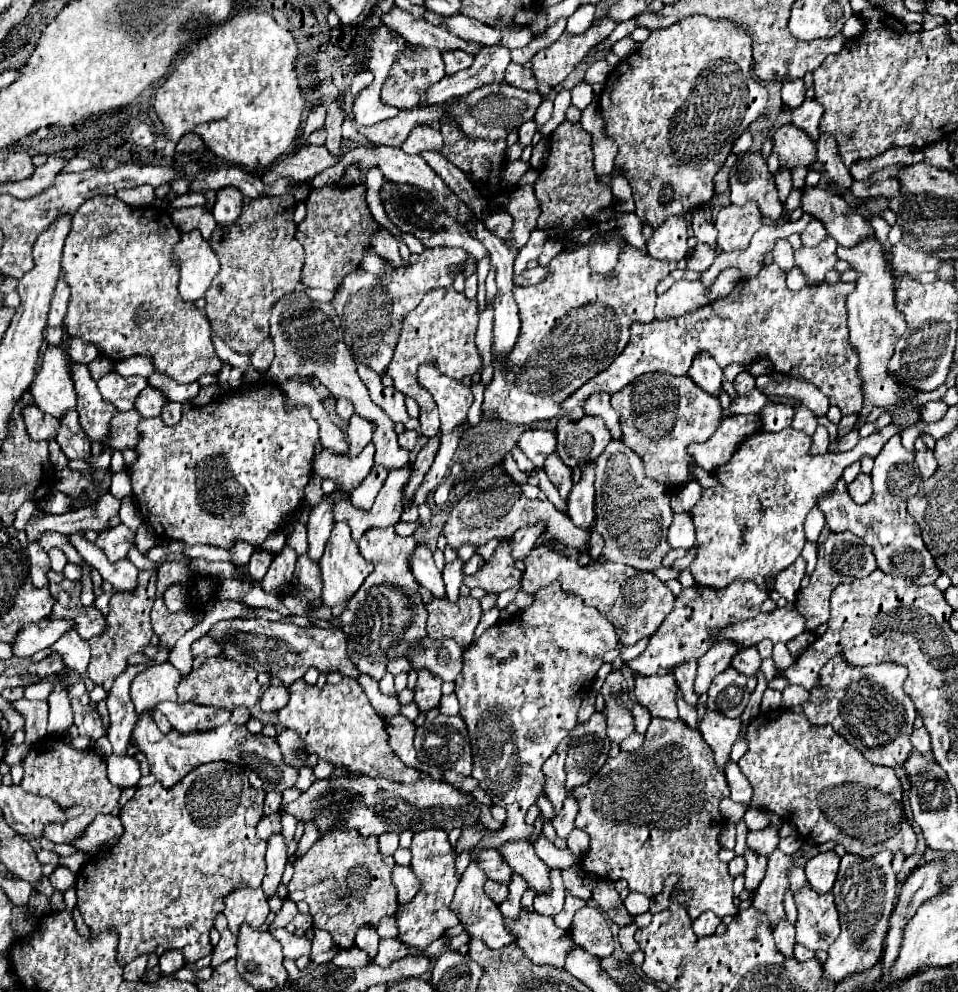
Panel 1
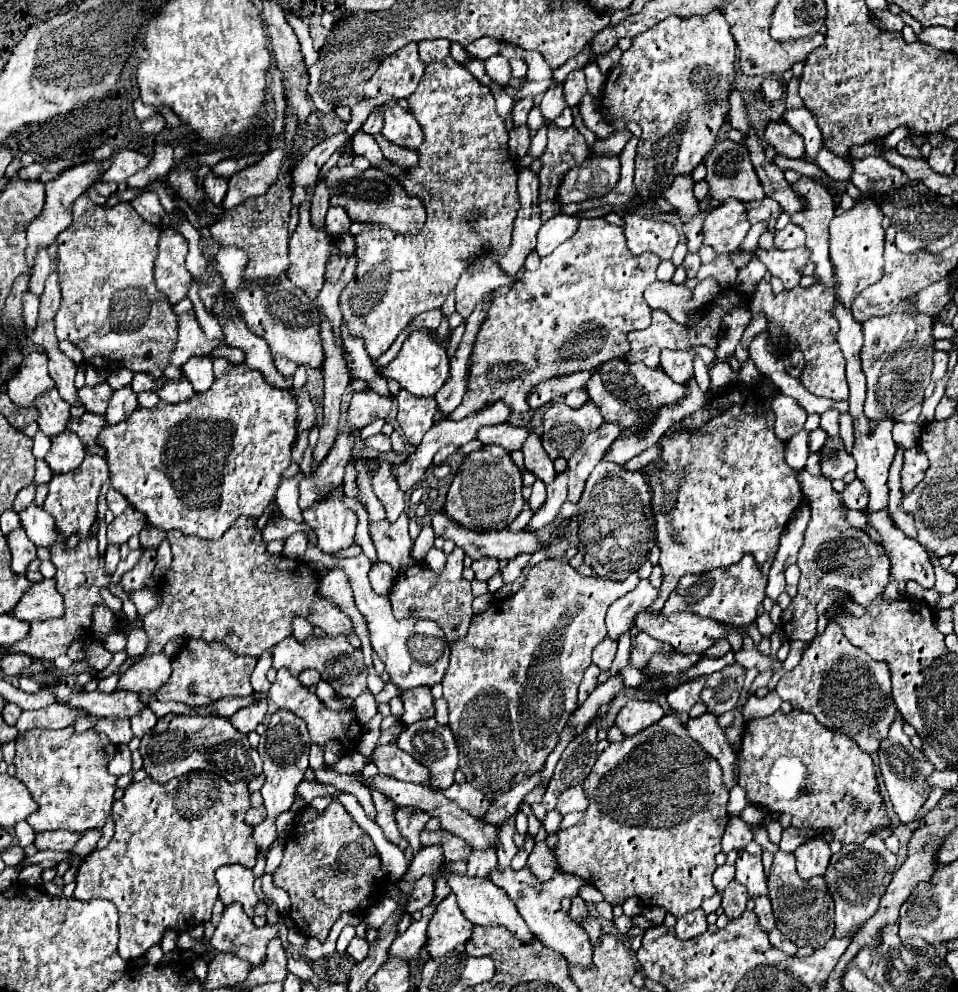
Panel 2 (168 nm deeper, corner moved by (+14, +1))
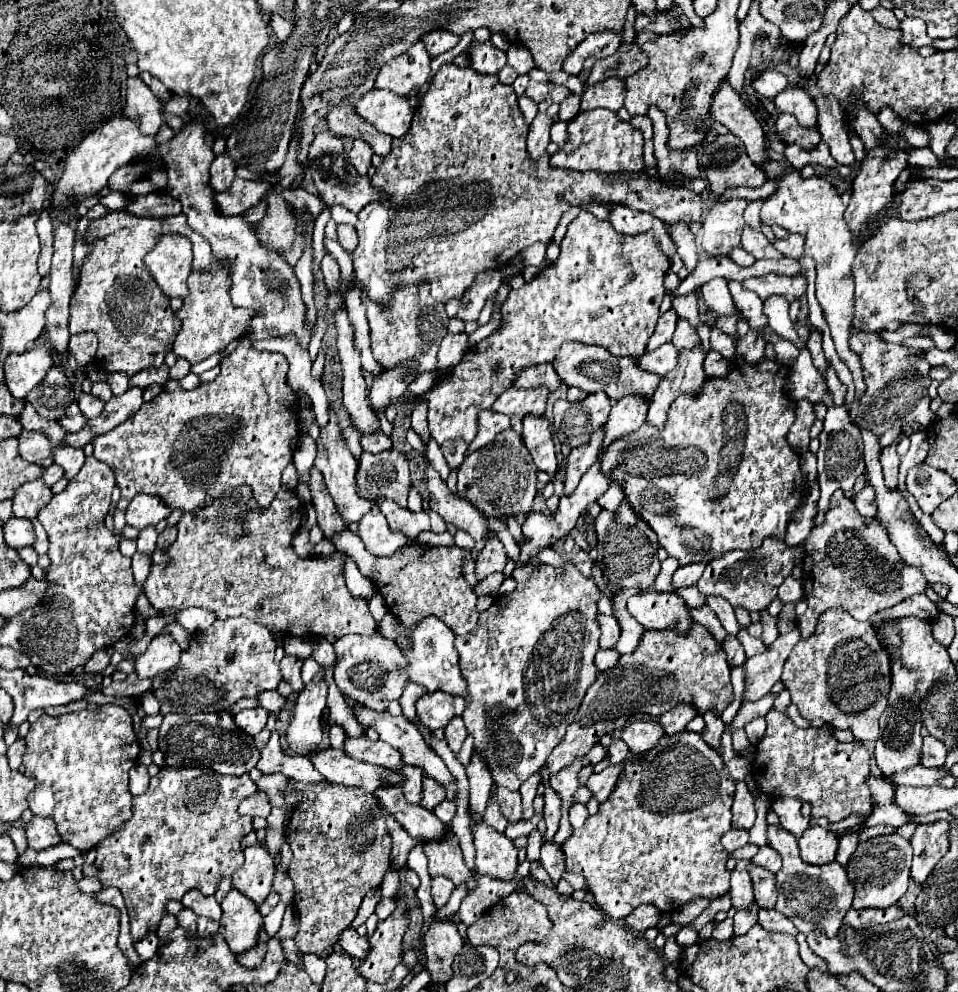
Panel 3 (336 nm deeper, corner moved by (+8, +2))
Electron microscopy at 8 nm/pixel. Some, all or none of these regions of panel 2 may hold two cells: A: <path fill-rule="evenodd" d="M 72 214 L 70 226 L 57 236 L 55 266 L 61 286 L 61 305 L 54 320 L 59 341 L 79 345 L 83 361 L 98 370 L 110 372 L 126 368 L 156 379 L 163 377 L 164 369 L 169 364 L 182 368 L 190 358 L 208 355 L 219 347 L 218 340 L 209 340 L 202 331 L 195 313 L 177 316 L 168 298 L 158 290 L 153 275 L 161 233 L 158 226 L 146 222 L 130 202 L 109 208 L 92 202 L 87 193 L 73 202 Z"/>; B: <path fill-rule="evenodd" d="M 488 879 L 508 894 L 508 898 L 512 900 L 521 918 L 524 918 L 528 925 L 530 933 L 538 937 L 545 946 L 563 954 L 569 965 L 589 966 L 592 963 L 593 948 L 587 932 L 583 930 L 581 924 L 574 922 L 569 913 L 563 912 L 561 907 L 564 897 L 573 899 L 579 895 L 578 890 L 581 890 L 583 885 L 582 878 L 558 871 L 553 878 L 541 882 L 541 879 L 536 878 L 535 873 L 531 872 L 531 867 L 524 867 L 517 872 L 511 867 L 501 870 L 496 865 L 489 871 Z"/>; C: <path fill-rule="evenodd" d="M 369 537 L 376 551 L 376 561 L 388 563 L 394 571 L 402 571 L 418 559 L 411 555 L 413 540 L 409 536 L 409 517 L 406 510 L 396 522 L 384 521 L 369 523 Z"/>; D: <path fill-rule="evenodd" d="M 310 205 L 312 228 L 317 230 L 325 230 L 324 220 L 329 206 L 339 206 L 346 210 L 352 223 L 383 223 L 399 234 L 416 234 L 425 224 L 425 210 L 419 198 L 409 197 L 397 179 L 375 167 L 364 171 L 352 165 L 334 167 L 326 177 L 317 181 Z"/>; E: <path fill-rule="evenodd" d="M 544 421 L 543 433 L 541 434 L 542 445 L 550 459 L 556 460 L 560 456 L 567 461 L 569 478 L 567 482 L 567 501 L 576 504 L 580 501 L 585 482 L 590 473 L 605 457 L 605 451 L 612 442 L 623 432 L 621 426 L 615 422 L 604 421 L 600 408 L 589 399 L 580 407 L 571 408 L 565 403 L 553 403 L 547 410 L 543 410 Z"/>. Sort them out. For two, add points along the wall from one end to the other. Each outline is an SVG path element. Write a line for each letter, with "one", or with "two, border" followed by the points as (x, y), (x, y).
A: two, border (177, 316), (178, 332), (175, 344), (170, 352), (171, 363)
B: one
C: one
D: two, border (324, 178), (328, 191), (329, 205)
E: two, border (604, 421), (584, 437), (568, 460)

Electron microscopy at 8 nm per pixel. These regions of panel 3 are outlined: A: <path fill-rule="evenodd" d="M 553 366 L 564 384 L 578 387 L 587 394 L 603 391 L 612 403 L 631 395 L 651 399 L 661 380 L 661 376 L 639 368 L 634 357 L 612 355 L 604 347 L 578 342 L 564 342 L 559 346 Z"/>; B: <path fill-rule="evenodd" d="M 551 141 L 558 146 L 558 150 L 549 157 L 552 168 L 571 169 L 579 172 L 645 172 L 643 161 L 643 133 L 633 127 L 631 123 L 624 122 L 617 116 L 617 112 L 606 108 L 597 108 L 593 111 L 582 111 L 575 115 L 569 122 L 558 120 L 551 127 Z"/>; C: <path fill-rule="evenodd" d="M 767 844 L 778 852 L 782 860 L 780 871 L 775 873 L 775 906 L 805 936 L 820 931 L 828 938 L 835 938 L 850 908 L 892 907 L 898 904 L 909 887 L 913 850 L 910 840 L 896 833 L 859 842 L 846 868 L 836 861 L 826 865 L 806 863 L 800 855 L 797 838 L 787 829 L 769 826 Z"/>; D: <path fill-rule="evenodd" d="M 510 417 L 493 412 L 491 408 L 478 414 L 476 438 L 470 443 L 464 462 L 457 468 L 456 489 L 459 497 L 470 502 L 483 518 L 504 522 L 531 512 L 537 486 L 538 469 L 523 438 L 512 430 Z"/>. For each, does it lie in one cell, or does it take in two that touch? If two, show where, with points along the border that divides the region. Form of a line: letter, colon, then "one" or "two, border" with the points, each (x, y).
A: one
B: two, border (567, 122), (565, 142), (558, 147)
C: two, border (845, 868), (848, 880), (853, 885), (851, 907)
D: two, border (511, 430), (506, 429), (500, 432), (490, 442), (475, 449), (466, 456)

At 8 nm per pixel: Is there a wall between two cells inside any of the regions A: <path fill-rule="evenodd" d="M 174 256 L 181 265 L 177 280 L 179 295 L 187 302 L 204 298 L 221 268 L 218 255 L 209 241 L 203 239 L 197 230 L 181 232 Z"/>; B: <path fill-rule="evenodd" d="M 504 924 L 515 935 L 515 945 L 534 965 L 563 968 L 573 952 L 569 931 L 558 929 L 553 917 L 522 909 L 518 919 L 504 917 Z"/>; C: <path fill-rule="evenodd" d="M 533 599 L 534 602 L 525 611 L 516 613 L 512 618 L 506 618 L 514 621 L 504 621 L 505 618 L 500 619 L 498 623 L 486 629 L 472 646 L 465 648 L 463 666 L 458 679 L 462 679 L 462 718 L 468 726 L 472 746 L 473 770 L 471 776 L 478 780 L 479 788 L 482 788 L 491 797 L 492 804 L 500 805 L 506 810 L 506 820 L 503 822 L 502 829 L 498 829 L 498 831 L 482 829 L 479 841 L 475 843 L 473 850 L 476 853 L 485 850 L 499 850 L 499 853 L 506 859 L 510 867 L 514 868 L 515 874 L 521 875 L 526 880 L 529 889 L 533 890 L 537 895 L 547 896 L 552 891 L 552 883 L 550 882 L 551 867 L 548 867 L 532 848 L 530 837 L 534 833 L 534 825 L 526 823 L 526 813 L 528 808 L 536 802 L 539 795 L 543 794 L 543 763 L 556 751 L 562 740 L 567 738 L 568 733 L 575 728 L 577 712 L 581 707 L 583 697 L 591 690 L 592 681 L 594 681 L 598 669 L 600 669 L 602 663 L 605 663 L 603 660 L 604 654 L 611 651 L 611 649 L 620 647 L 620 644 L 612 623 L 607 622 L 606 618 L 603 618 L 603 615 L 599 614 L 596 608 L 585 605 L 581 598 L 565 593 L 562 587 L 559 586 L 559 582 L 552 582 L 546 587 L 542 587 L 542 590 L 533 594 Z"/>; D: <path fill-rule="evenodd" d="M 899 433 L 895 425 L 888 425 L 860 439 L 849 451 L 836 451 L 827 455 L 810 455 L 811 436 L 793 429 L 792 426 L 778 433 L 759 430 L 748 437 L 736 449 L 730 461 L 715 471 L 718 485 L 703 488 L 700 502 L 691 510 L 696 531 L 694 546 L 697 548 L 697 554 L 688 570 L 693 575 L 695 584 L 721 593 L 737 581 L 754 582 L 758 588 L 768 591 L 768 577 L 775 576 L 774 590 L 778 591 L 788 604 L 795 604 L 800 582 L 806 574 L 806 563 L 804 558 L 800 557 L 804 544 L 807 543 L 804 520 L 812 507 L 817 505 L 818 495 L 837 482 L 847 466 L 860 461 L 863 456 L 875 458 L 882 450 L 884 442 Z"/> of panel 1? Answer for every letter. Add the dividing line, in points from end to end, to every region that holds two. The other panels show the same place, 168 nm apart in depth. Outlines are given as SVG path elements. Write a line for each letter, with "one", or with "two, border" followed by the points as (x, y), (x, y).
A: one
B: one
C: two, border (529, 840), (509, 842), (500, 850)
D: two, border (799, 558), (796, 558), (775, 576)

